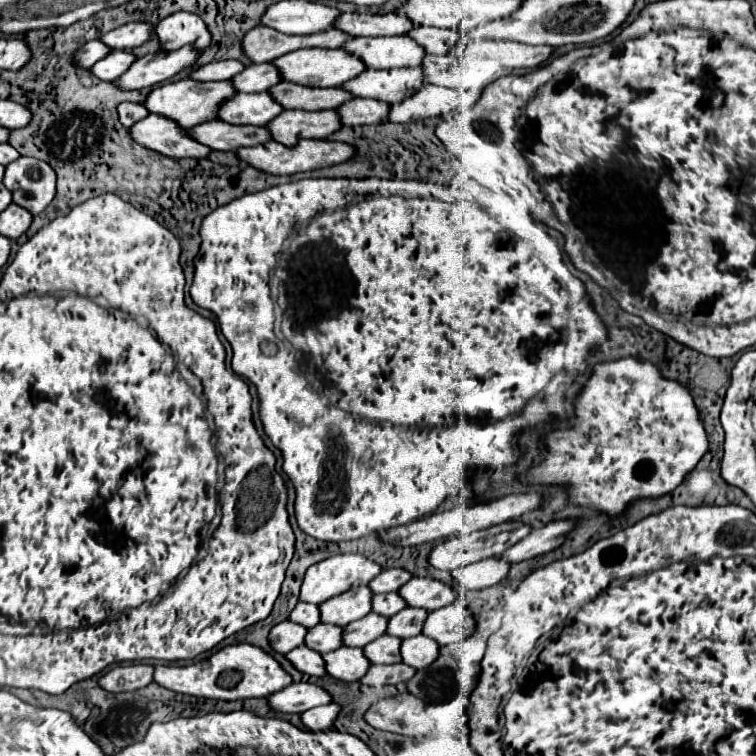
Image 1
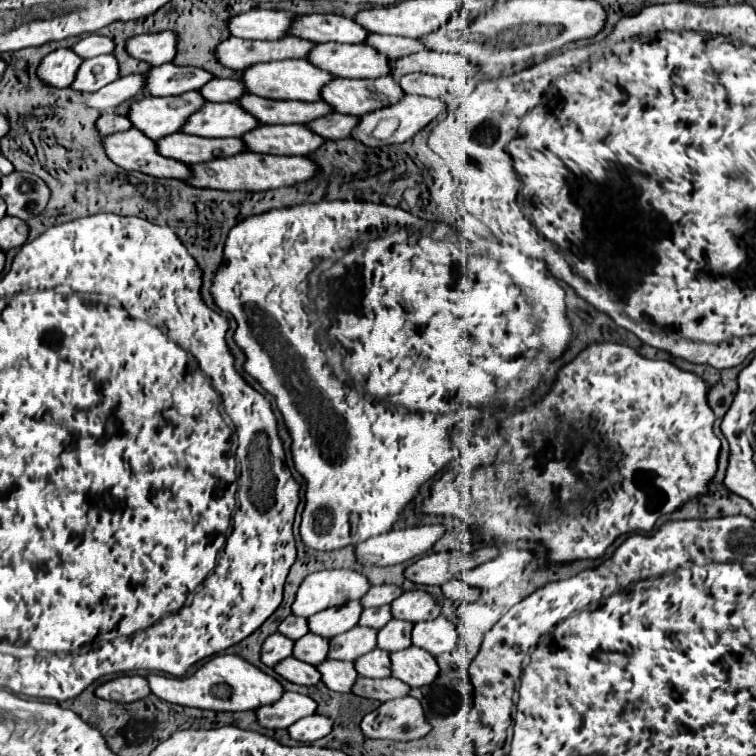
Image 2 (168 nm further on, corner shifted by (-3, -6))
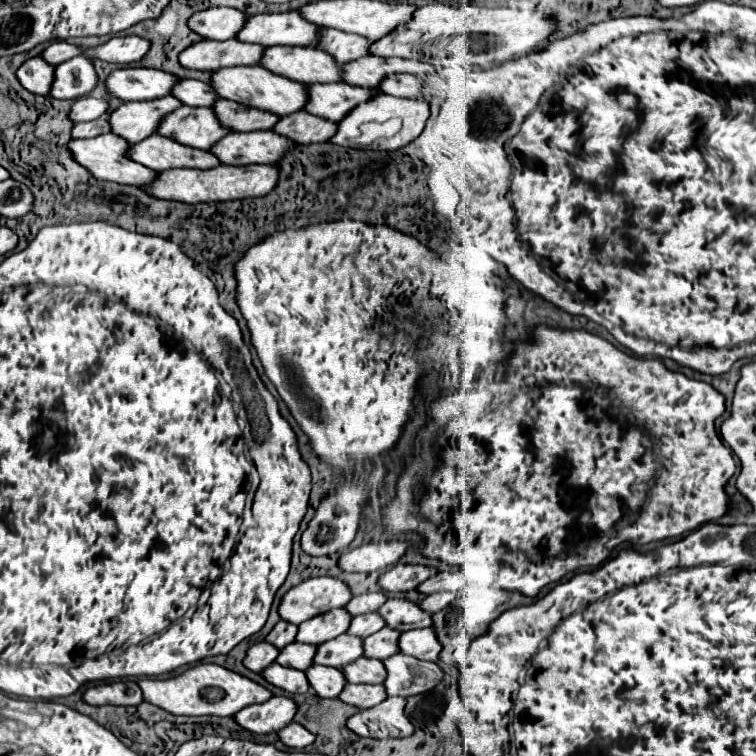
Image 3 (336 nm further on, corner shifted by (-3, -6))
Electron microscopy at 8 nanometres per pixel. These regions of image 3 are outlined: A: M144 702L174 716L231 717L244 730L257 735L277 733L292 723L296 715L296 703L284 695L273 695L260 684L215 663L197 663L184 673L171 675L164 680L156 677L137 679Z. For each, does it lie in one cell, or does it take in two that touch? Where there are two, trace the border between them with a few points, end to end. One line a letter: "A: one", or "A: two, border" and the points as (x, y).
A: two, border (273, 696), (260, 703), (251, 703), (242, 707), (232, 717)

